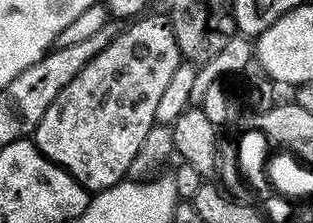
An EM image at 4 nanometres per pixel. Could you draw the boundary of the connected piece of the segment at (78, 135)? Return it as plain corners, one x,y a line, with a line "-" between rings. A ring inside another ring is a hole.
148,16
134,19
128,26
122,27
115,39
106,48
99,50
99,54
95,54
91,58
91,62
87,62
87,66
83,66
83,70
79,70
79,74
75,78
71,78
71,82
67,82
67,86
63,86
59,98
55,98
55,102
51,102
51,106
47,106
47,114
43,114
43,119
39,121
39,126
33,131
31,137
33,143
37,145
37,149
45,157
58,164
63,170
67,170
71,174
71,178
75,178
75,182
82,184
91,194
107,190
128,177
128,167
134,161
135,154
138,153
139,146
143,143
143,138
146,138
147,132
151,130
153,124
157,123
155,110
158,108
160,100
163,99
163,93
167,90
171,77
175,75
175,70
183,62
181,51
175,42
175,34
171,30
168,19
161,17
160,20
157,16

